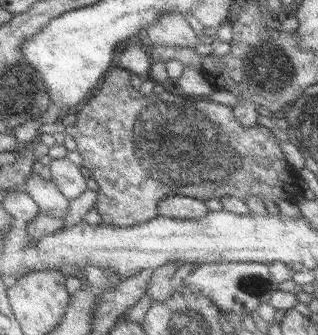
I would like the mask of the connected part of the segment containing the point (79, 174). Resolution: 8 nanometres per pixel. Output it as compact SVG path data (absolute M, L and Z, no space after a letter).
M70 155L52 159L50 173L52 181L69 200L82 195L87 190L88 175Z

